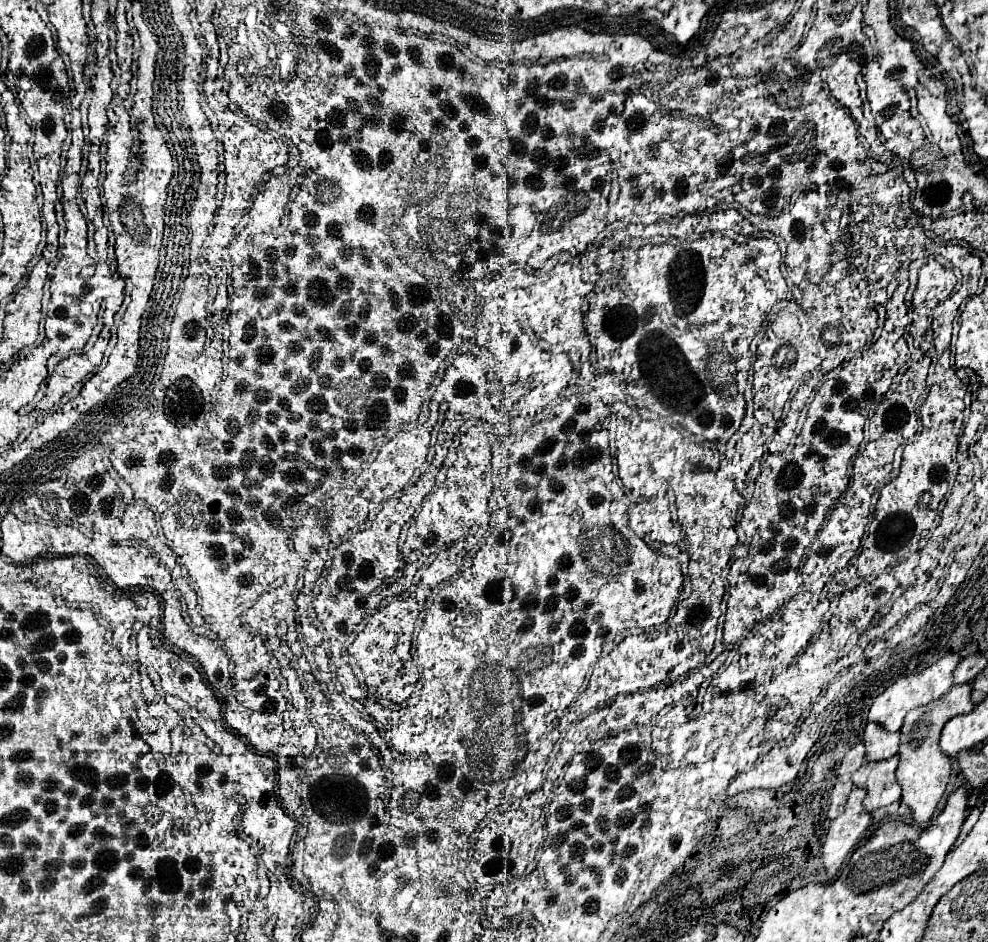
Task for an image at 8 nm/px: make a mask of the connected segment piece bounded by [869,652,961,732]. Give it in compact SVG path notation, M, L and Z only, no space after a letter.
M949 652L947 656L943 656L941 660L937 660L935 664L931 664L929 668L925 668L923 672L919 674L911 674L907 678L901 678L897 680L893 686L889 686L883 694L879 694L869 710L869 720L871 722L877 722L879 726L883 726L887 732L895 732L903 726L903 718L909 710L917 708L917 706L925 706L929 704L931 700L937 700L939 696L943 696L945 692L951 690L951 686L955 684L953 682L953 670L955 666L961 662L961 656L955 654L955 652Z

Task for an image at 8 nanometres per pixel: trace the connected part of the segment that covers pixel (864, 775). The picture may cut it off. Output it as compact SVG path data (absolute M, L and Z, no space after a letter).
M893 756L887 760L877 760L877 762L865 762L853 774L855 786L867 790L863 806L869 812L889 806L891 802L901 798L901 784L895 780L897 762L899 762L899 756Z

